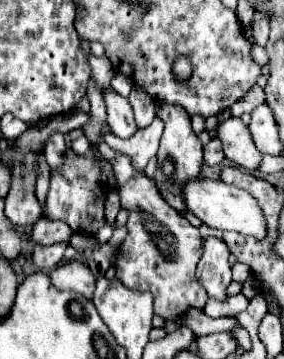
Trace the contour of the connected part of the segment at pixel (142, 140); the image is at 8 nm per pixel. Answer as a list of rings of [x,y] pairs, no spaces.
[[[156,117],[152,125],[148,125],[146,129],[138,129],[136,135],[132,135],[130,139],[121,139],[110,133],[105,136],[105,141],[113,150],[128,155],[132,159],[132,167],[142,173],[148,159],[154,157],[158,151],[162,129],[164,129],[164,123],[162,119]]]

